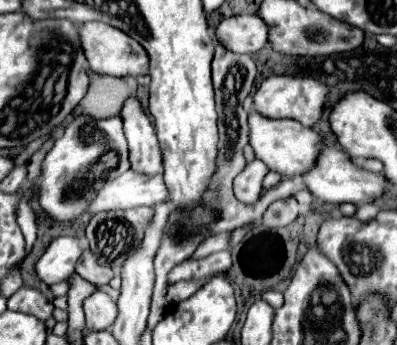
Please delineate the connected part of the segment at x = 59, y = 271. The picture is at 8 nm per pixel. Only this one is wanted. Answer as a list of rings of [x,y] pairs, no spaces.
[[[60,236],[52,240],[42,258],[36,264],[40,280],[48,286],[68,280],[76,272],[76,264],[82,256],[82,246],[78,238]]]

